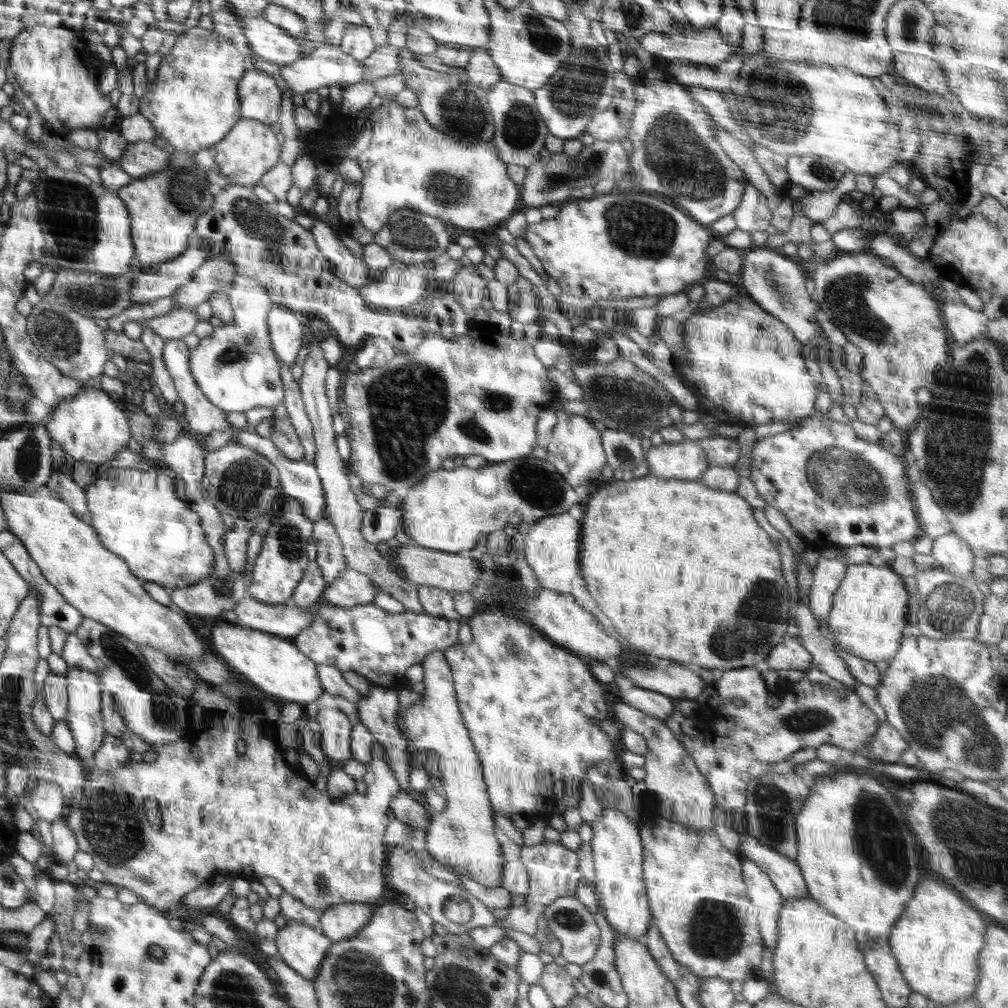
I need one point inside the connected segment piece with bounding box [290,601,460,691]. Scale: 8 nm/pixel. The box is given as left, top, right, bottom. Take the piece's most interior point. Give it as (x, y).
(380, 645)

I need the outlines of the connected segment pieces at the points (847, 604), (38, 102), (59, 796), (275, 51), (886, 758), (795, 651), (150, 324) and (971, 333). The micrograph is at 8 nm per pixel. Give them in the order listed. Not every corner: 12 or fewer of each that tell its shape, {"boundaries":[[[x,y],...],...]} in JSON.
{"boundaries":[[[889,563],[848,566],[827,618],[858,658],[892,660],[910,597]],[[34,25],[9,67],[48,135],[98,131],[114,106],[81,33]],[[39,782],[31,796],[41,819],[58,821],[64,798],[54,783]],[[262,17],[241,19],[251,50],[270,63],[302,58],[299,39]],[[887,721],[872,737],[876,761],[901,763],[908,743]],[[785,637],[767,656],[770,669],[810,670],[799,638]],[[176,307],[144,324],[164,340],[193,333],[196,312]],[[956,285],[944,287],[942,318],[954,342],[984,336],[988,317],[966,306]]]}

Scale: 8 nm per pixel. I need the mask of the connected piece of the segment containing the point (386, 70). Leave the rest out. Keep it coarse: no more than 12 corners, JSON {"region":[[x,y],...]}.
{"region":[[377,47],[362,62],[364,77],[358,84],[371,85],[399,73],[398,50]]}

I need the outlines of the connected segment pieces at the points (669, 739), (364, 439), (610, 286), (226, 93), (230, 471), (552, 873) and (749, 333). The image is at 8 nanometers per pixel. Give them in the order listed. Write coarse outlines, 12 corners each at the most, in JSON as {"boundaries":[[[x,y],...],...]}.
{"boundaries":[[[624,701],[614,716],[647,742],[642,780],[696,832],[714,793],[665,721]],[[425,334],[348,373],[348,465],[406,492],[531,454],[557,398],[523,338]],[[646,194],[572,198],[524,237],[562,293],[707,279],[706,225]],[[188,29],[139,113],[176,152],[216,146],[241,119],[244,62]],[[228,443],[205,455],[210,496],[227,520],[262,519],[279,472]],[[544,840],[523,845],[526,903],[500,924],[467,932],[490,948],[508,931],[533,936],[544,909],[574,897],[583,880],[576,851]],[[747,296],[685,322],[679,376],[726,425],[817,414],[803,345]]]}

